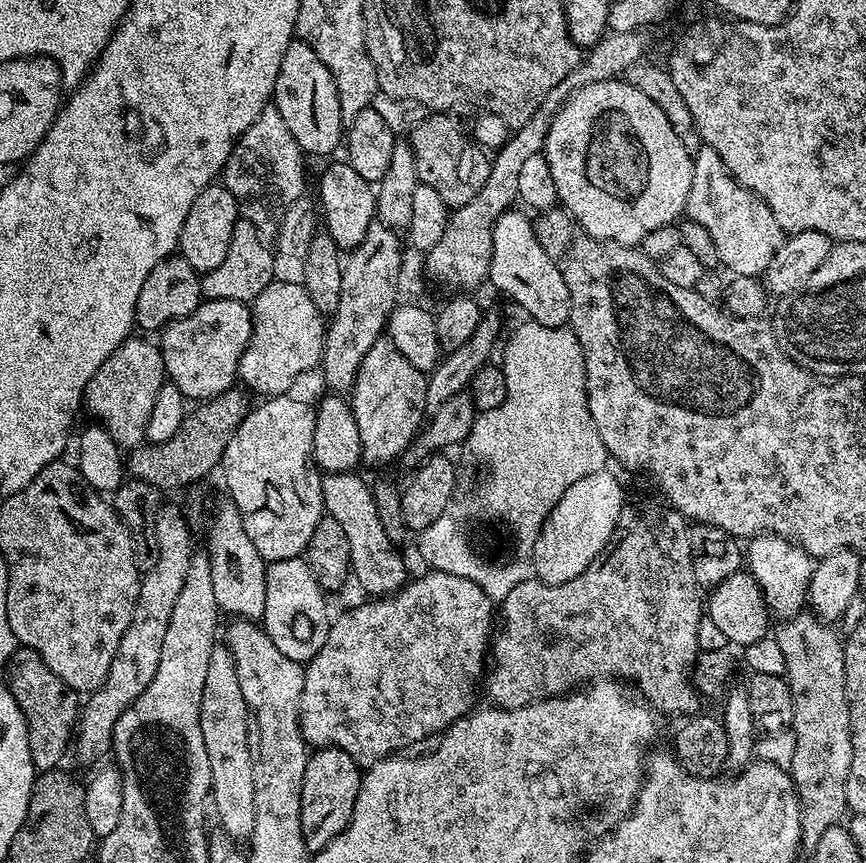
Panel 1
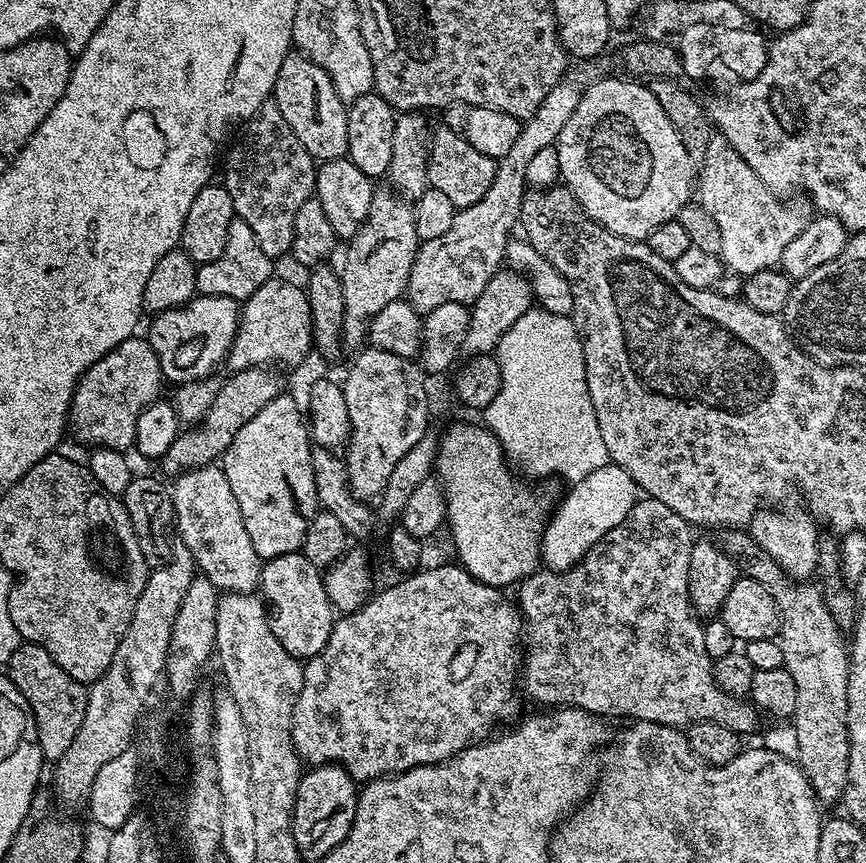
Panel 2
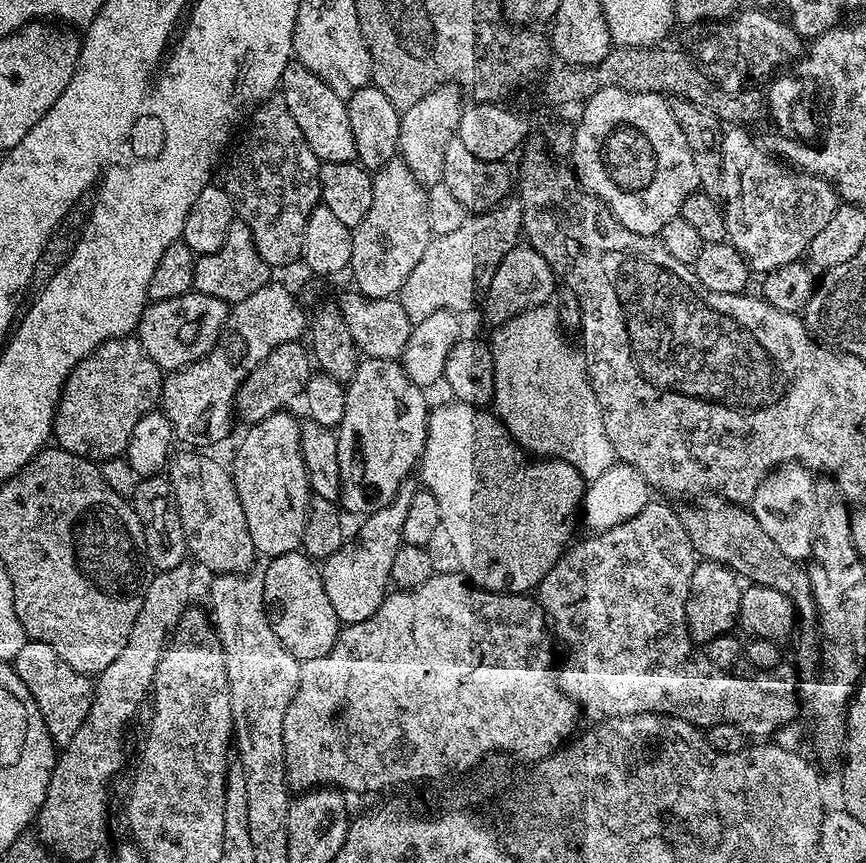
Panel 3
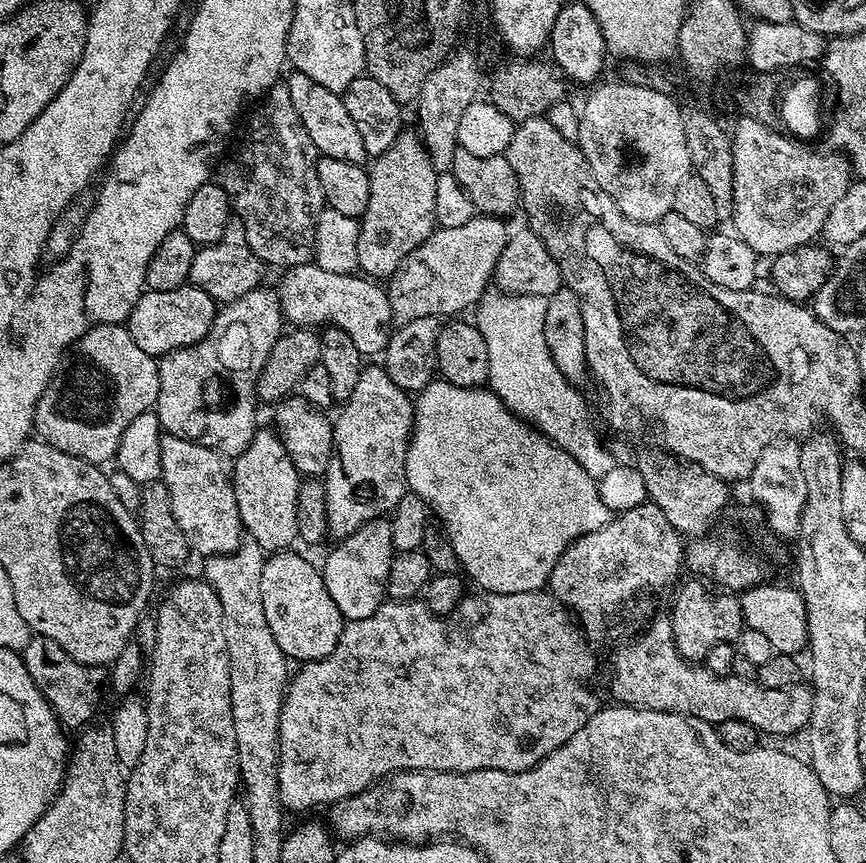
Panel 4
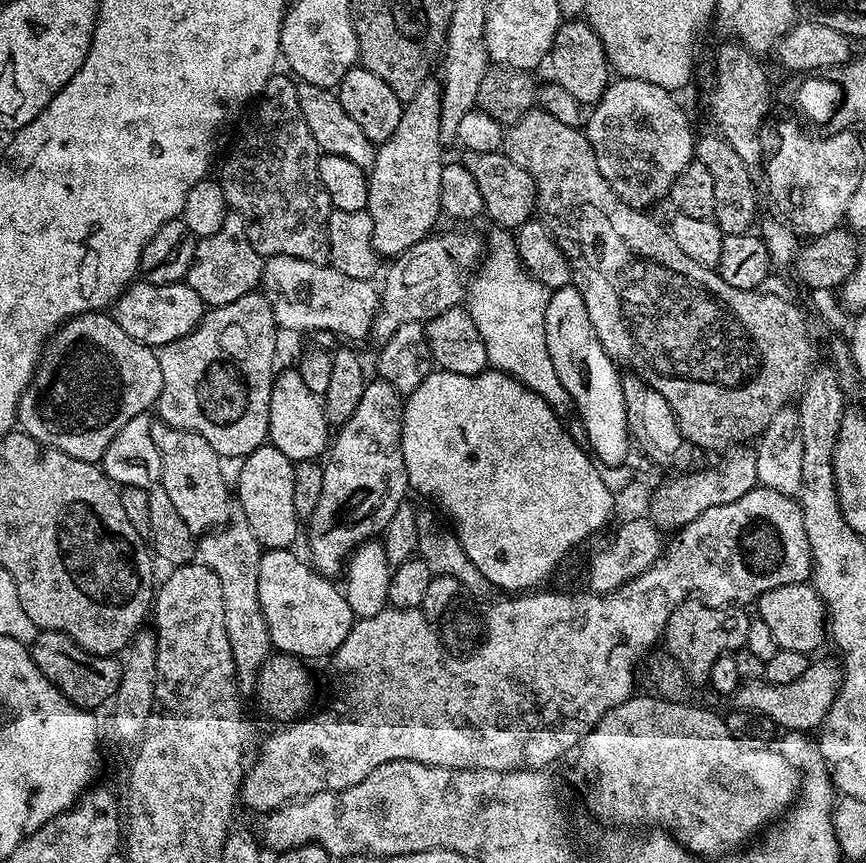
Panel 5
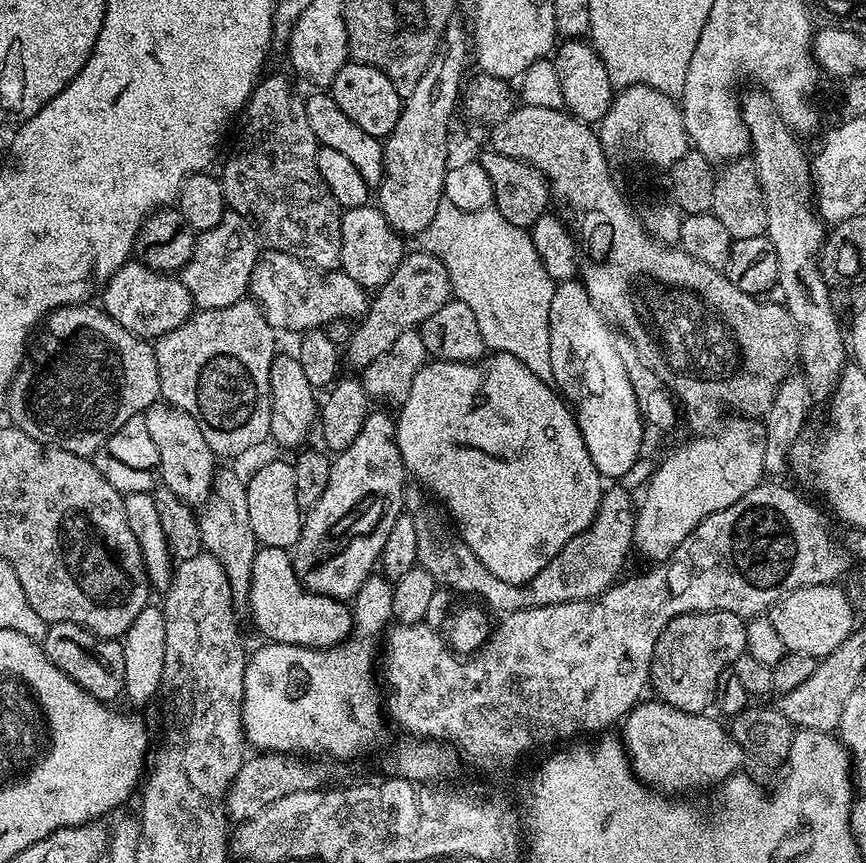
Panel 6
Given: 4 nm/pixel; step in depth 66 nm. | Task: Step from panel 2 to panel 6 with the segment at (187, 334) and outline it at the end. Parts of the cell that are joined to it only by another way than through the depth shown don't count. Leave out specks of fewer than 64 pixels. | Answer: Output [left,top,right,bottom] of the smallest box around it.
[102,262,193,342]

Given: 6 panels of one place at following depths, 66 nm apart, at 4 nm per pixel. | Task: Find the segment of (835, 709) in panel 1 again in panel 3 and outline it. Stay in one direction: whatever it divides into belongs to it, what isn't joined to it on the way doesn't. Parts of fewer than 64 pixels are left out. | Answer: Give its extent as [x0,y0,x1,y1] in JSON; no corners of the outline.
[679,507,817,664]

